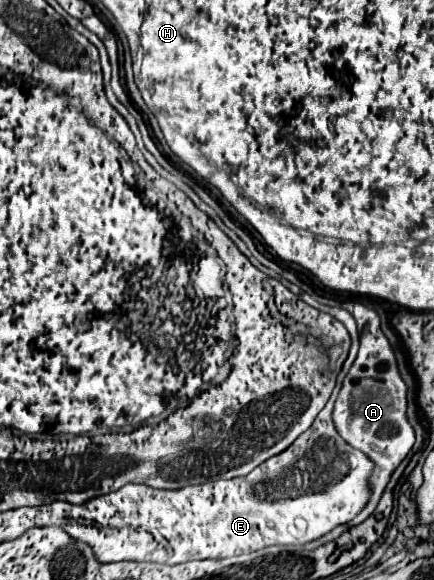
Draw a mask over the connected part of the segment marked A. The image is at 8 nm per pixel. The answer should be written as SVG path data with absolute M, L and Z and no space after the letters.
M354 303L354 307L350 307L348 311L352 311L352 315L358 323L358 329L360 329L360 351L358 351L358 357L356 357L350 373L344 377L342 389L340 389L338 399L334 403L332 421L334 421L338 435L344 441L348 441L348 445L352 445L354 449L360 449L362 453L366 453L366 457L374 463L374 471L370 477L372 479L370 481L370 485L372 485L370 499L368 499L366 507L352 521L338 525L324 537L304 545L304 549L314 549L316 545L324 545L324 543L336 539L340 533L348 531L350 527L368 519L368 515L376 509L378 499L380 499L386 483L390 481L392 471L400 465L400 461L408 455L408 451L414 445L414 429L406 421L406 391L408 389L398 373L390 343L384 337L384 333L380 331L378 313L374 309L364 307L362 303Z

